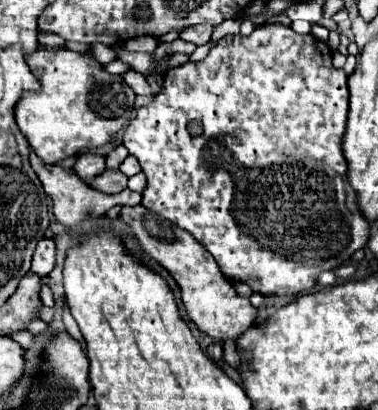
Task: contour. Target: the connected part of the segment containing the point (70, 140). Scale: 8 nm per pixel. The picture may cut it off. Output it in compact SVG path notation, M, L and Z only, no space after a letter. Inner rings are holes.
M42 49L34 55L26 57L30 61L30 69L42 83L40 93L26 93L16 105L16 123L24 137L28 139L34 153L48 165L56 165L84 149L96 149L112 141L112 137L124 129L124 125L132 119L136 93L124 83L122 75L110 75L102 69L98 61L94 61L86 53L76 53L70 49Z

